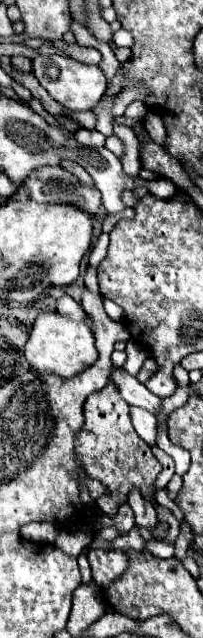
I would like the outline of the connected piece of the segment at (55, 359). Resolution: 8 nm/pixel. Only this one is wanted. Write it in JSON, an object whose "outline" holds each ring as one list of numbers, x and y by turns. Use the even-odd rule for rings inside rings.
{"outline":[[57,311,39,313,29,341,25,345,25,357,37,371,51,371,59,377,73,377,77,371,83,371,97,359,95,337,87,327,85,319,71,319]]}

